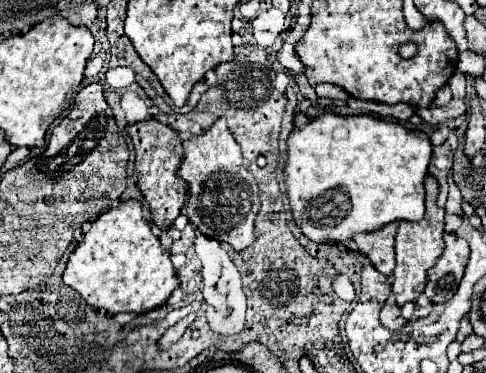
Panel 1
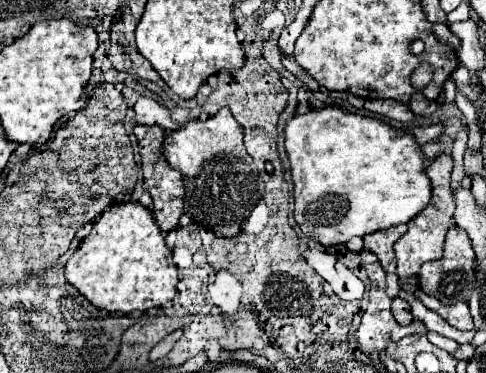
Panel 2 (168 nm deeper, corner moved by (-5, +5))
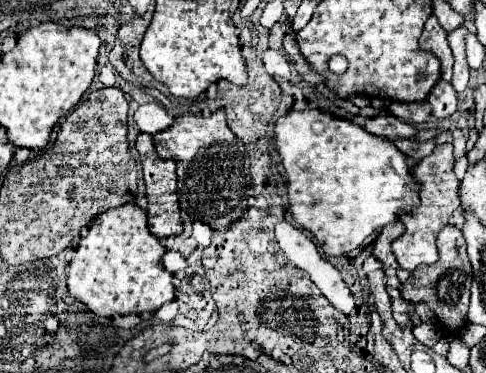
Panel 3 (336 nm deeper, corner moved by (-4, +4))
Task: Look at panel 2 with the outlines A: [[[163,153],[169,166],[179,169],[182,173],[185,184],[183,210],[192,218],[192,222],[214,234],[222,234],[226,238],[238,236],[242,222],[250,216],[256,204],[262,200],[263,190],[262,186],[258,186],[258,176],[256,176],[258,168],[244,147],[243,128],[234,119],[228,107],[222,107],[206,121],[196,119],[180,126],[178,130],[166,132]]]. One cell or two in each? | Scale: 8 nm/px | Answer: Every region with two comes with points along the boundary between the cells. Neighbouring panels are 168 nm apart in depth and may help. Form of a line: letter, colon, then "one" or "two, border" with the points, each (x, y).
A: one

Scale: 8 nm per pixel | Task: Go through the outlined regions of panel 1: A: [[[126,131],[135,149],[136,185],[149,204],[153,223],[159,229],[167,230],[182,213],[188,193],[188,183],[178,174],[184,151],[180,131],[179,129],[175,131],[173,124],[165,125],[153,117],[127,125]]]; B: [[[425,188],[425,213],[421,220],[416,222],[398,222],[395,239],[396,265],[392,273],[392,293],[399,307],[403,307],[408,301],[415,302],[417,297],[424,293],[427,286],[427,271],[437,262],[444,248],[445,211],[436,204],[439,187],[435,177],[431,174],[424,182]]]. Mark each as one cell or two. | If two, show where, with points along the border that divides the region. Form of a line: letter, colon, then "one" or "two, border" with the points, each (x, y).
A: one
B: one

